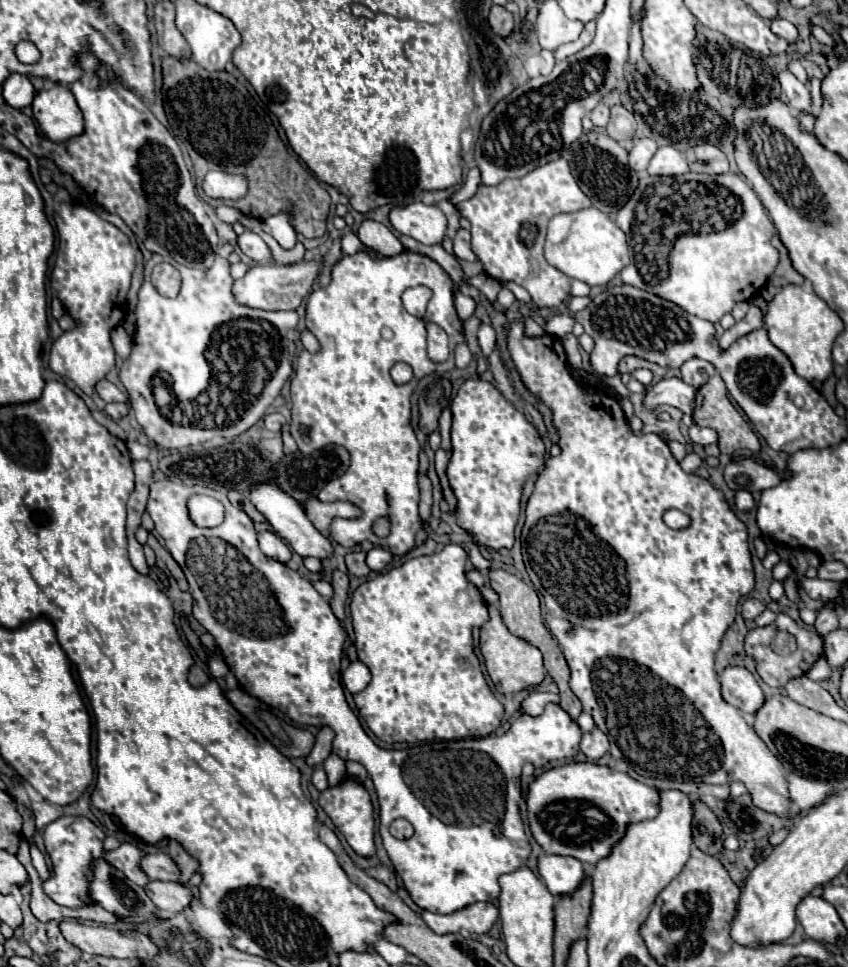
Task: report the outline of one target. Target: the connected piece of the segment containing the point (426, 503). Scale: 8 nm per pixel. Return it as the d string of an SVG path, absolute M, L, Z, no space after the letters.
M420 474L418 484L420 484L420 516L428 520L430 506L432 506L432 482L426 474Z

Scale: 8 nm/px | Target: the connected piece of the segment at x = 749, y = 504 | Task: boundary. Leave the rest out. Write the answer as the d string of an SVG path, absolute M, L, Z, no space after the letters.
M742 490L742 492L736 492L736 506L738 506L738 510L750 510L756 506L756 502L750 492Z

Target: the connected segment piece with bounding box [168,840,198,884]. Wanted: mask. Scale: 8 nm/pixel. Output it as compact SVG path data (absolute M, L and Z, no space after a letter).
M170 840L168 844L168 854L174 858L174 862L178 864L182 876L180 876L180 884L186 884L190 880L190 876L198 870L198 860L194 860L194 856L190 856L182 844L178 844L176 840Z

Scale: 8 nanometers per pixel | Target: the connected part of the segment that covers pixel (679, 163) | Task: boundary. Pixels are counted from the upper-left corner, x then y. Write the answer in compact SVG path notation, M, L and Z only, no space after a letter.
M672 146L658 148L658 152L654 154L654 158L648 164L648 174L652 174L652 176L680 176L686 172L688 172L688 164L686 164L682 152L678 152Z

